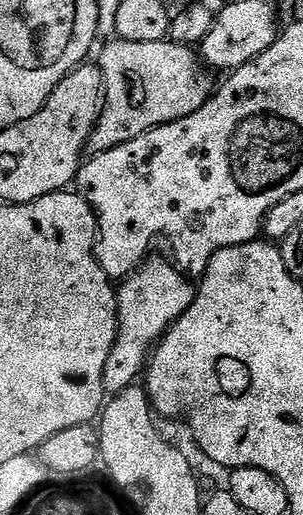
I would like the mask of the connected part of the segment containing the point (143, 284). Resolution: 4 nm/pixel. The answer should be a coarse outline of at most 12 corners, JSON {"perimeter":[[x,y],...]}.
{"perimeter":[[157,256],[117,287],[118,336],[102,389],[139,381],[194,302],[195,283]]}

